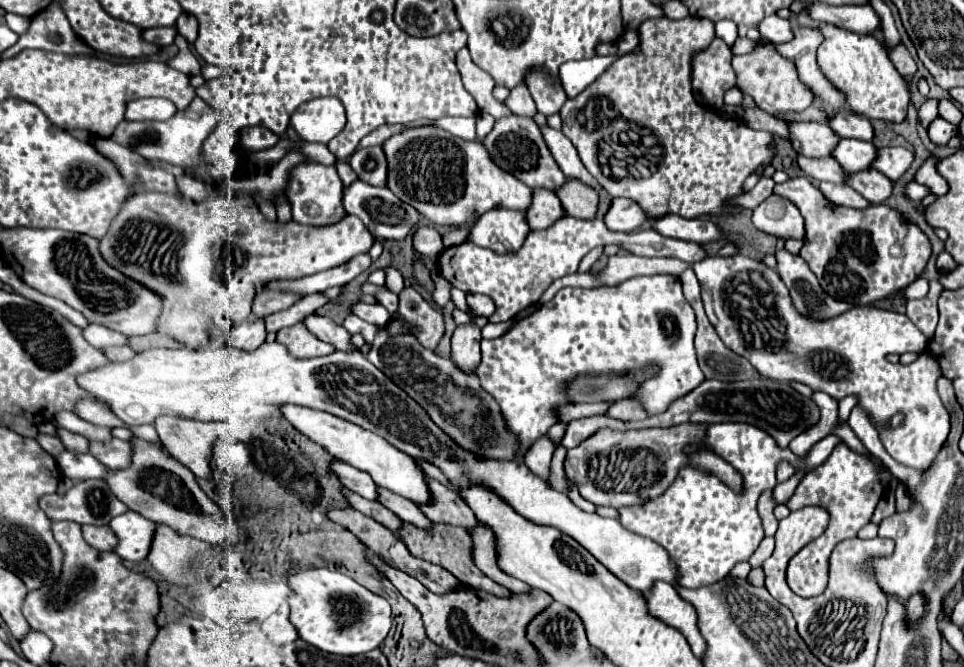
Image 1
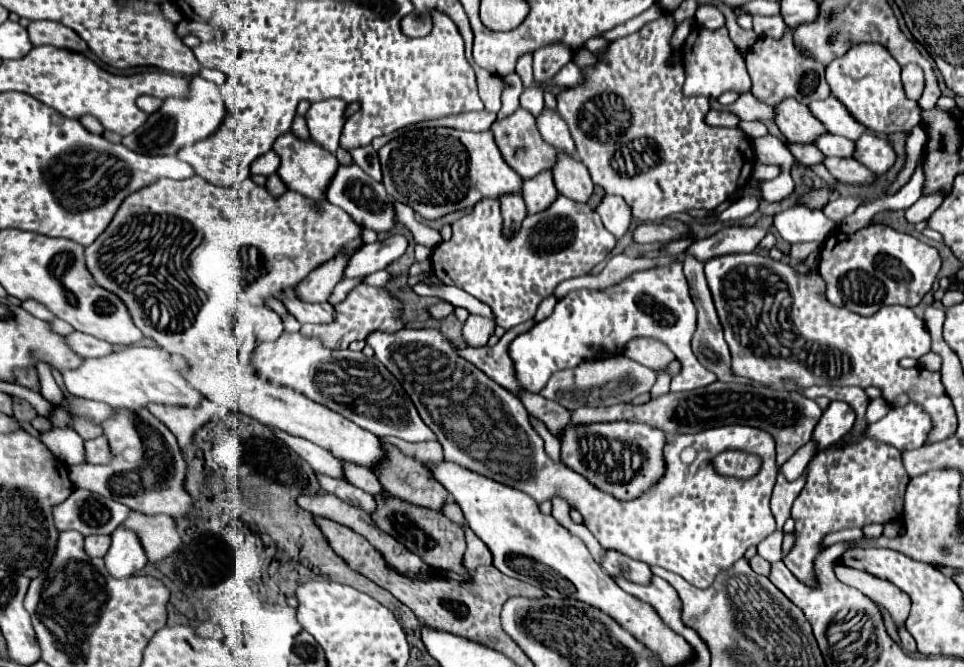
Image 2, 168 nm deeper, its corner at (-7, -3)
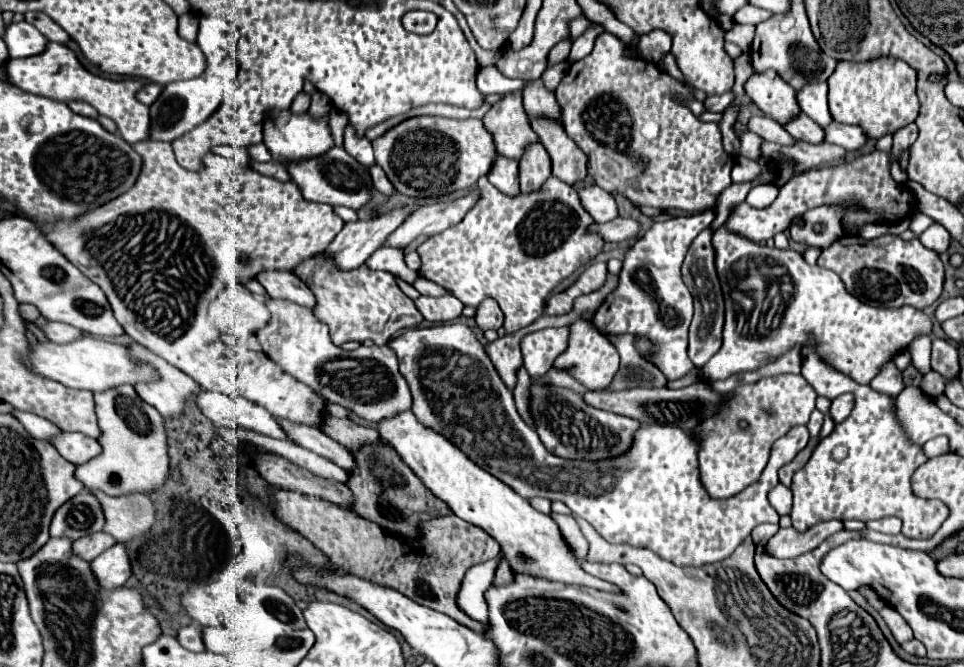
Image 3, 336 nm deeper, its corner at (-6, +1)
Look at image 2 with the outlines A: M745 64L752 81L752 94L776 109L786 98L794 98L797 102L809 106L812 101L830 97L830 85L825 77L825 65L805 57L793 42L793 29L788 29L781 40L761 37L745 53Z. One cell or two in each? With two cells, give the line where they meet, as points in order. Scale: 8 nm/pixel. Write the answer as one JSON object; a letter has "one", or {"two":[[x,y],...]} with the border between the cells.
{"A":"one"}

